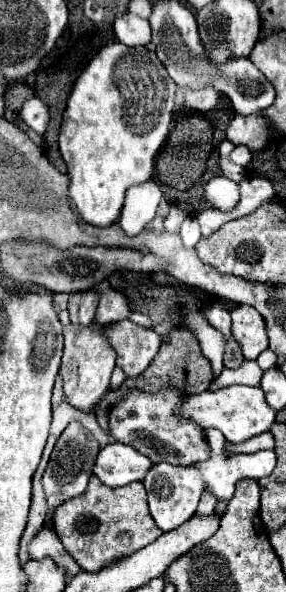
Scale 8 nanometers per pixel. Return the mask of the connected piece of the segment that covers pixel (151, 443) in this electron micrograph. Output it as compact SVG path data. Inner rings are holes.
M167 385L155 393L131 389L121 401L109 409L109 435L125 445L135 447L139 453L147 455L153 463L171 465L195 465L211 459L211 447L205 439L203 427L195 421L179 419L177 407L185 401L185 393Z

